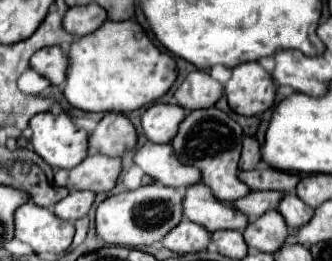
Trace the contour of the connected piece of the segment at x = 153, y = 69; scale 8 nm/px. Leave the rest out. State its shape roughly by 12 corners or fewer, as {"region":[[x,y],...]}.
{"region":[[135,21],[73,41],[63,95],[129,113],[177,79]]}

